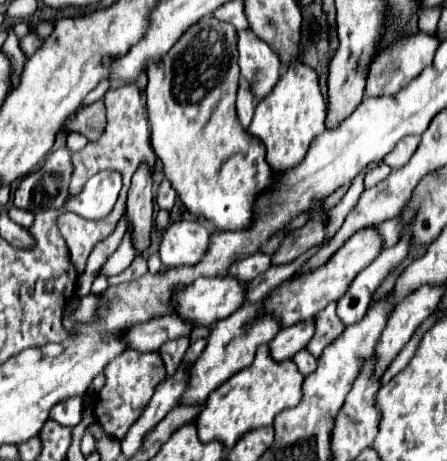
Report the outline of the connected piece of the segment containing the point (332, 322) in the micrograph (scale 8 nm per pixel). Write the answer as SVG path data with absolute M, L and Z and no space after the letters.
M331 303L323 311L319 311L319 315L315 317L315 335L307 345L307 351L313 353L315 357L319 357L323 353L323 349L345 331L345 325L337 317L335 307L337 307L337 303Z

